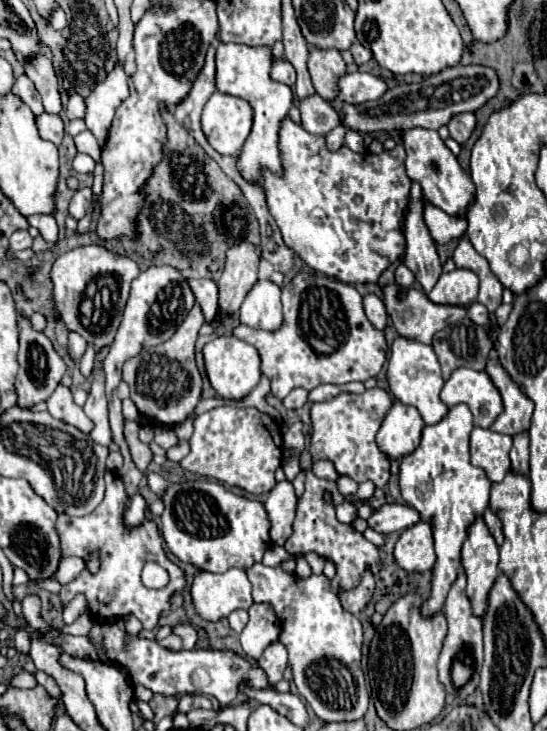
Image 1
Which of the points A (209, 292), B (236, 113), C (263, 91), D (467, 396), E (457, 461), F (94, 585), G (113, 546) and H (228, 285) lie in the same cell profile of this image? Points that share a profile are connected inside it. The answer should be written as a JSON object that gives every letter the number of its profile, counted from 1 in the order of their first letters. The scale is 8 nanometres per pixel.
{"A":1,"B":2,"C":3,"D":4,"E":5,"F":6,"G":6,"H":7}

